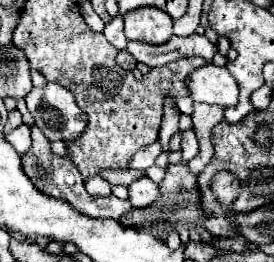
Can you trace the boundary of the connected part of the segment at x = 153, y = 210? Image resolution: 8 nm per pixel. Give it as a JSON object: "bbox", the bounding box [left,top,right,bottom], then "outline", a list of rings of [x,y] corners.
{"bbox":[120,161,208,227],"outline":[[[182,161],[182,163],[176,163],[176,165],[170,165],[170,167],[166,169],[166,177],[164,177],[164,181],[158,185],[158,189],[160,189],[160,195],[162,195],[158,201],[154,201],[152,205],[144,207],[144,209],[132,207],[132,209],[120,219],[120,223],[122,223],[122,225],[132,225],[132,227],[146,227],[148,223],[168,221],[170,217],[176,217],[176,219],[182,219],[182,217],[184,217],[184,221],[186,221],[190,227],[202,227],[200,221],[202,221],[204,217],[208,217],[208,213],[202,215],[204,209],[200,209],[200,191],[196,189],[196,175],[188,173],[188,165],[186,165],[184,161]]]}

